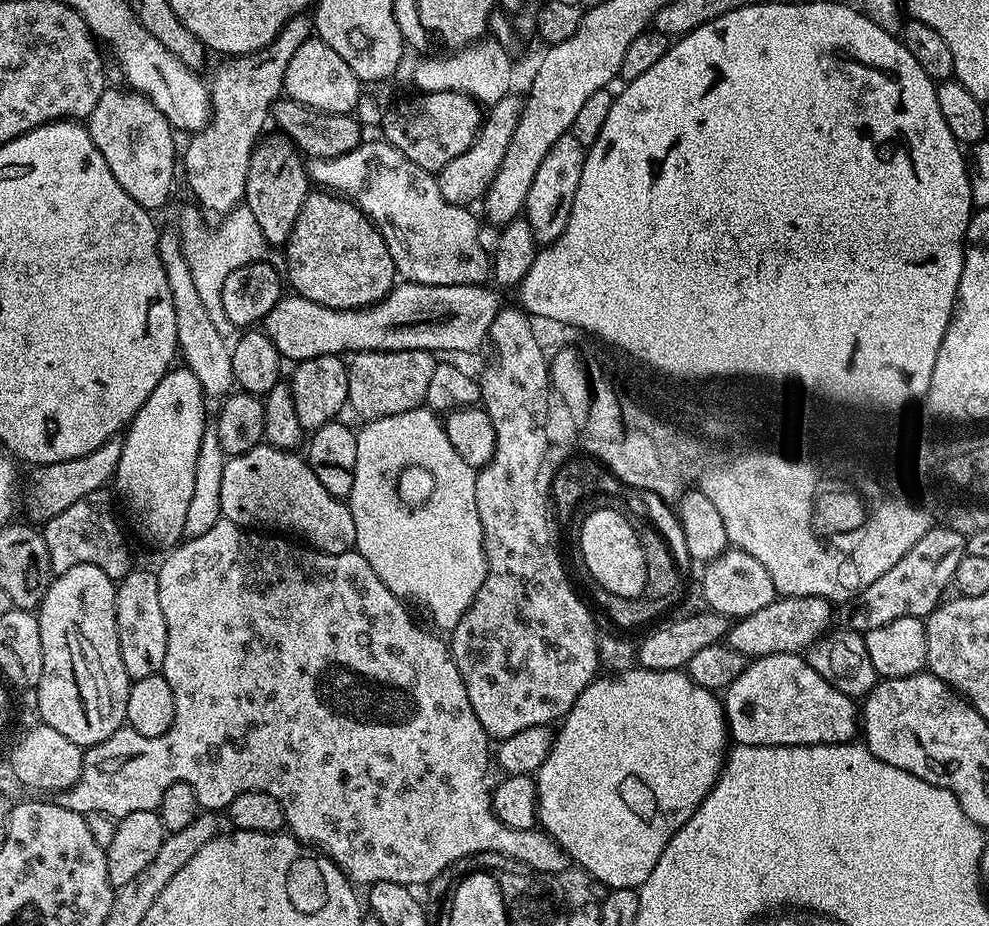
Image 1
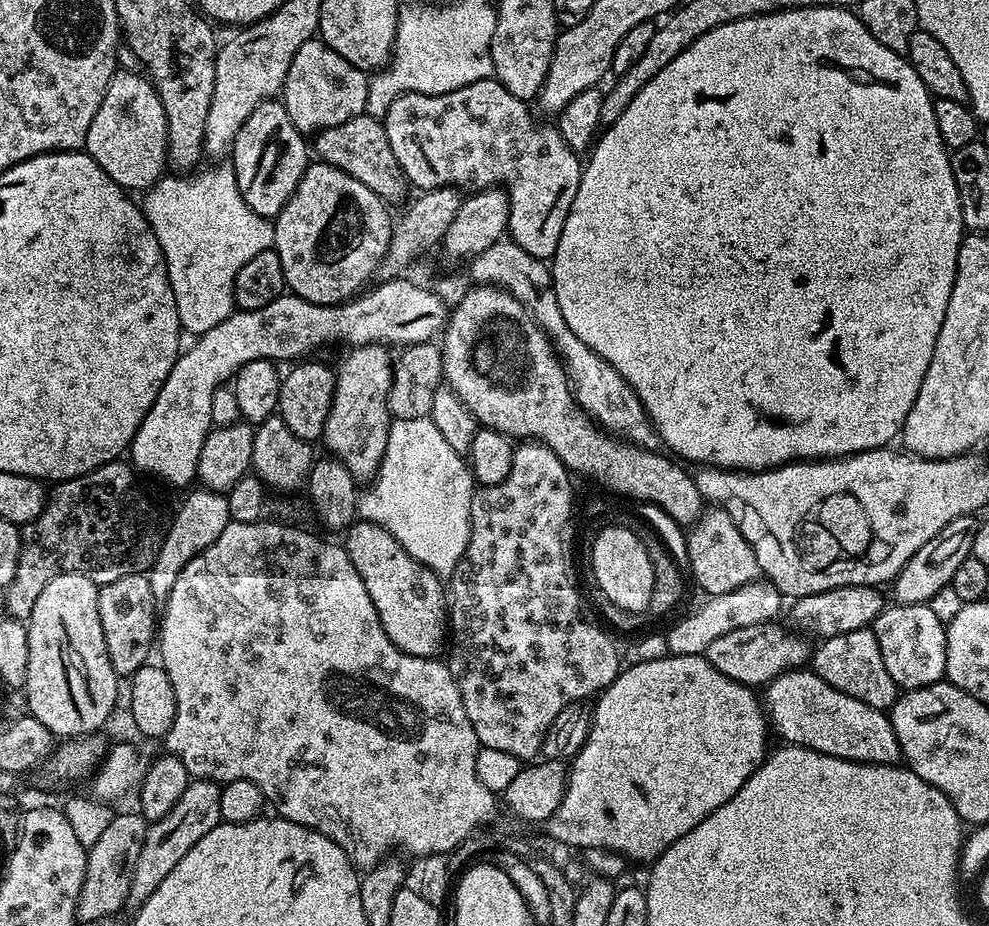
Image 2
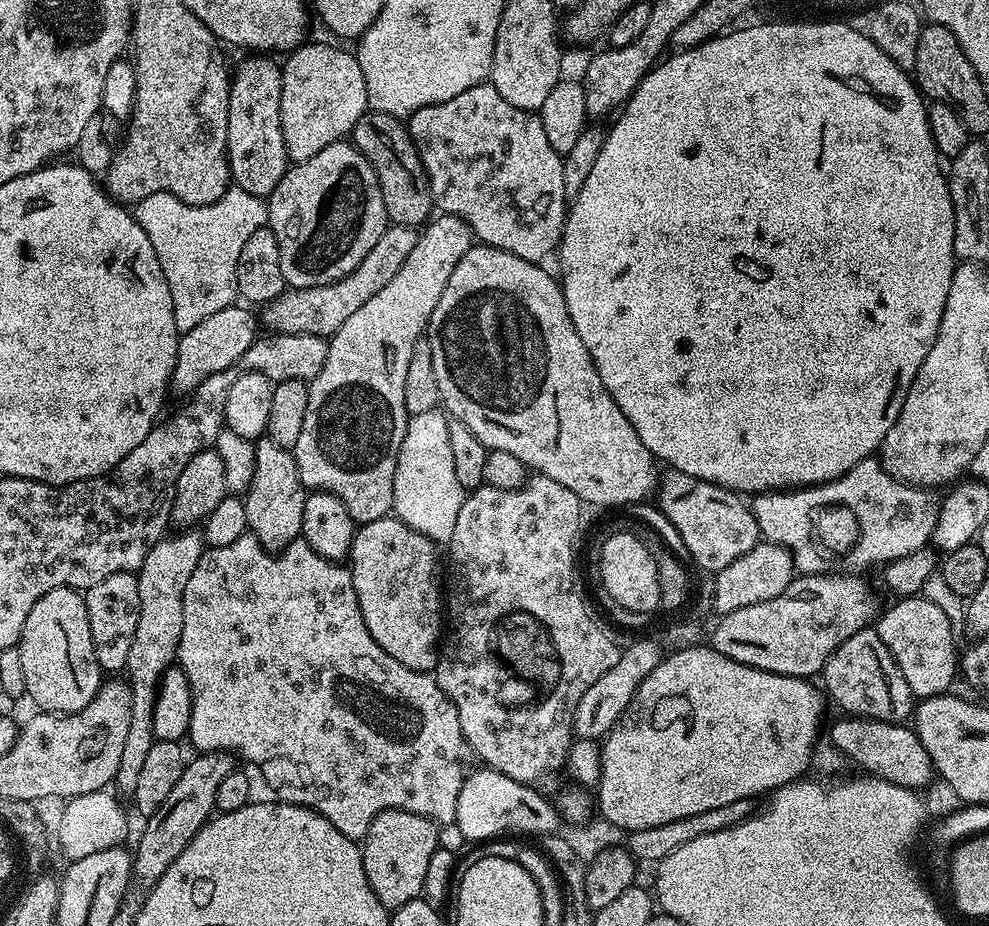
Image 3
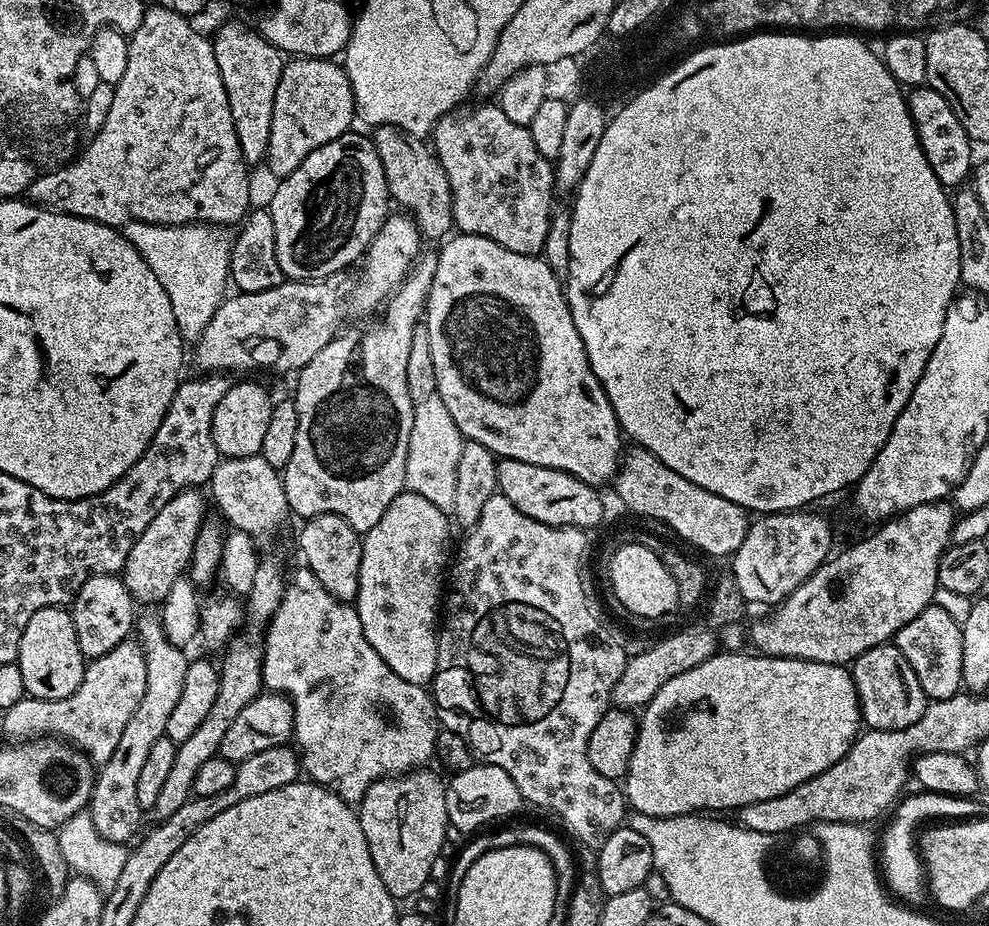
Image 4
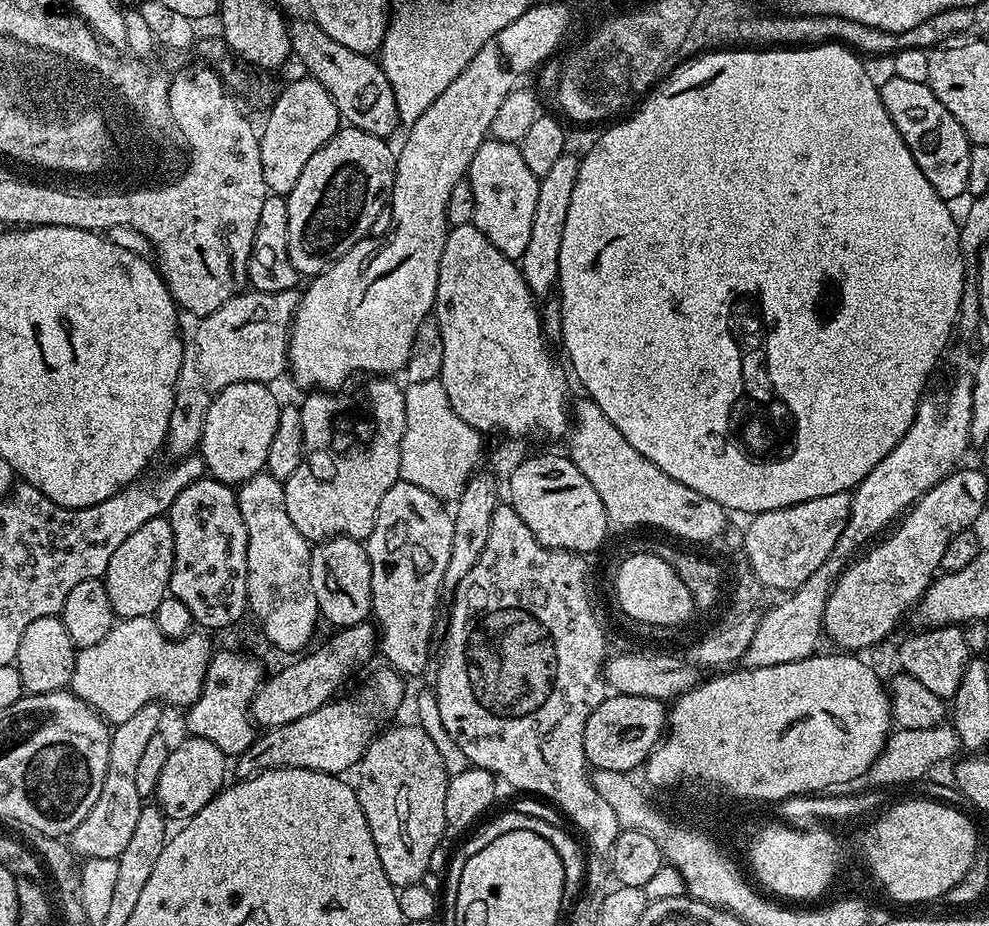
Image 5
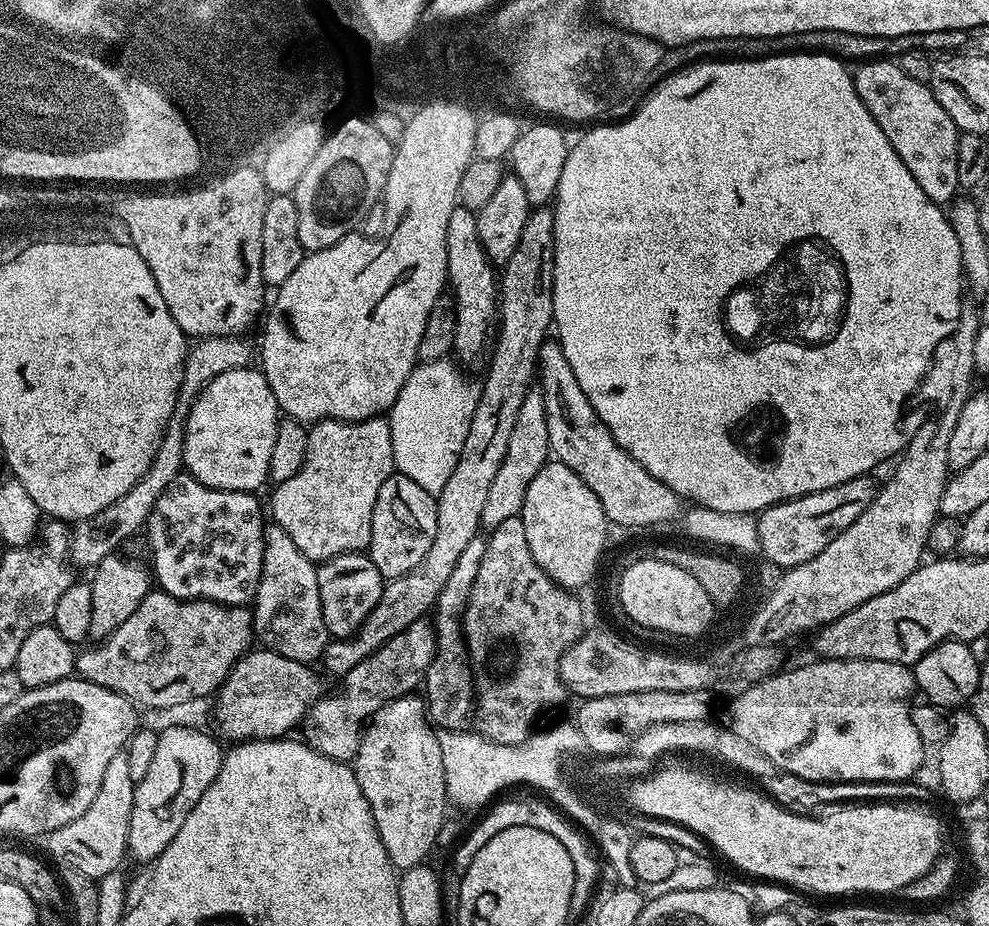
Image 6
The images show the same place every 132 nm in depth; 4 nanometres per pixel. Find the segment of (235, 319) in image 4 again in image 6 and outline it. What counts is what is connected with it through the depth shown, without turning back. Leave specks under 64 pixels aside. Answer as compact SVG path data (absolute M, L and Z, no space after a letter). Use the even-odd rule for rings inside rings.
M243 335L238 336L206 336L195 341L196 344L187 349L184 357L184 373L180 379L180 393L176 396L176 405L172 417L168 420L168 429L164 431L162 442L158 446L158 454L154 454L154 462L150 470L118 502L110 502L98 514L90 514L90 518L77 520L71 525L72 539L69 541L70 559L77 569L91 569L102 558L113 555L119 544L124 544L136 531L143 529L150 518L150 510L154 510L154 502L158 502L162 490L174 482L185 471L184 466L184 421L188 419L192 404L198 394L218 374L231 368L246 368L253 363L254 348L244 341Z

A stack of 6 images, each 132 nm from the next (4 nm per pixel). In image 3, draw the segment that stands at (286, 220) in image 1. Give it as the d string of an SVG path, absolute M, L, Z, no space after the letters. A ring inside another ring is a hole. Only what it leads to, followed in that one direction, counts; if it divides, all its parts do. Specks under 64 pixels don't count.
M252 54L231 73L228 85L228 171L235 187L261 198L272 195L290 167L282 138L282 68L264 54Z

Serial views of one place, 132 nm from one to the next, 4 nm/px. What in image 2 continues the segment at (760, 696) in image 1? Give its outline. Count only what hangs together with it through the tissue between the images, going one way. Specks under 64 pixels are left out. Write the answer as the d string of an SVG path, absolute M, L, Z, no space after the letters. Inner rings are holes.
M793 670L768 681L762 692L762 707L771 731L775 735L777 732L784 739L781 741L785 745L809 748L815 752L830 754L834 758L859 764L899 765L901 763L898 738L892 729L889 713L874 706L866 706L866 702L858 702L858 698L850 698L850 694L842 694L842 690L834 690L834 686L822 682L822 678L818 678L816 672Z

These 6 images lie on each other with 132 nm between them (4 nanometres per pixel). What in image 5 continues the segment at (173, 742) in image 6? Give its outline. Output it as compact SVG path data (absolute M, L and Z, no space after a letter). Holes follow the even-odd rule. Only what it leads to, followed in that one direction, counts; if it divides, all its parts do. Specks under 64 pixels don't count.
M189 735L180 745L173 747L166 758L166 766L162 766L162 774L158 774L158 786L154 793L155 803L169 821L183 822L190 819L206 802L225 787L224 771L229 771L230 764L222 750L201 736Z

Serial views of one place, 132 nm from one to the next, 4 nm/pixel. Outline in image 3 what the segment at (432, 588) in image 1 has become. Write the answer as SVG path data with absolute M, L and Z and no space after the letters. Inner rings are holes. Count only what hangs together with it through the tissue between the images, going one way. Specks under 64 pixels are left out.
M443 411L427 412L411 417L408 429L402 438L402 450L398 450L398 466L394 470L394 494L392 506L396 519L406 522L418 530L427 540L447 542L454 534L454 522L458 519L458 510L462 510L466 490L454 474L454 454L450 450L449 417Z

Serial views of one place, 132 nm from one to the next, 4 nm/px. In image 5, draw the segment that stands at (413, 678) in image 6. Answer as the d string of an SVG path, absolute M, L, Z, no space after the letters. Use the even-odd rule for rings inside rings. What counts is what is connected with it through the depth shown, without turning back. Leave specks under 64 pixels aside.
M382 666L349 700L333 698L327 704L318 706L314 714L298 718L298 722L261 731L254 743L235 759L235 777L248 779L270 768L316 769L339 776L346 774L344 772L350 768L355 769L372 737L385 723L383 720L399 710L404 700L404 683L405 677L395 668Z

